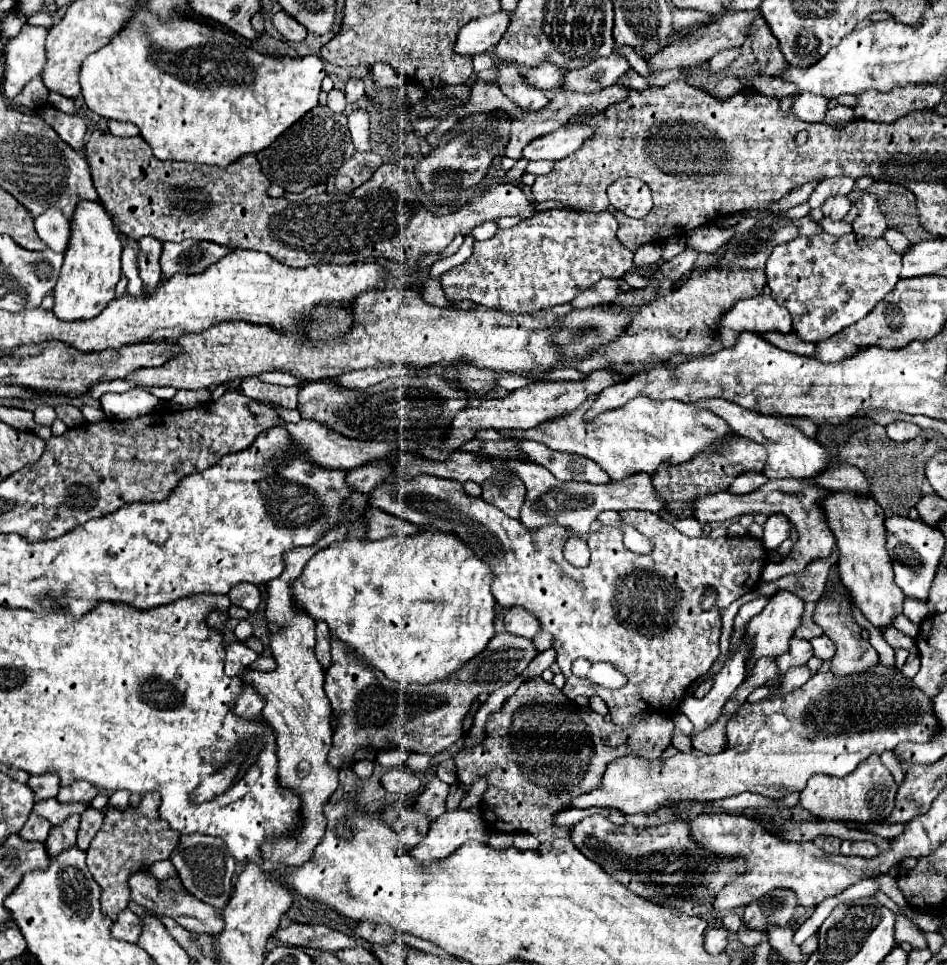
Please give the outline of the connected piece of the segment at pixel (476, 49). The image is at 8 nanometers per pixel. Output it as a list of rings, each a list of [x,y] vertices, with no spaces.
[[[504,11],[474,19],[472,23],[460,29],[454,51],[458,55],[470,55],[470,57],[490,51],[504,35],[508,21],[510,21],[510,13],[504,13]]]

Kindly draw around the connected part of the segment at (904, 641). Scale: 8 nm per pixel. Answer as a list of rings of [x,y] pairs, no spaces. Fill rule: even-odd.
[[[886,627],[886,629],[884,629],[884,639],[886,639],[886,643],[888,643],[890,647],[894,647],[894,649],[902,647],[902,649],[912,651],[912,649],[916,647],[916,645],[914,645],[914,639],[908,637],[908,635],[904,635],[904,633],[898,631],[896,627]]]

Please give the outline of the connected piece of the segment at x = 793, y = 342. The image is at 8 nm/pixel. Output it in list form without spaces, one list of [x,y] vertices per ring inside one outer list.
[[[762,333],[762,337],[784,351],[790,351],[796,355],[814,355],[814,343],[804,343],[794,333]]]

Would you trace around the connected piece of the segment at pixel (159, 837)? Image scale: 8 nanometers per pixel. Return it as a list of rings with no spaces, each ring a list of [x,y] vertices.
[[[146,795],[138,803],[138,807],[128,807],[126,811],[120,809],[106,809],[104,825],[92,839],[90,849],[86,851],[86,863],[88,869],[92,871],[94,879],[102,887],[102,911],[110,917],[116,919],[118,911],[126,909],[130,901],[130,891],[128,891],[128,875],[148,869],[150,863],[170,859],[174,847],[178,845],[180,833],[172,831],[166,827],[166,821],[158,819],[158,799],[154,795]]]

